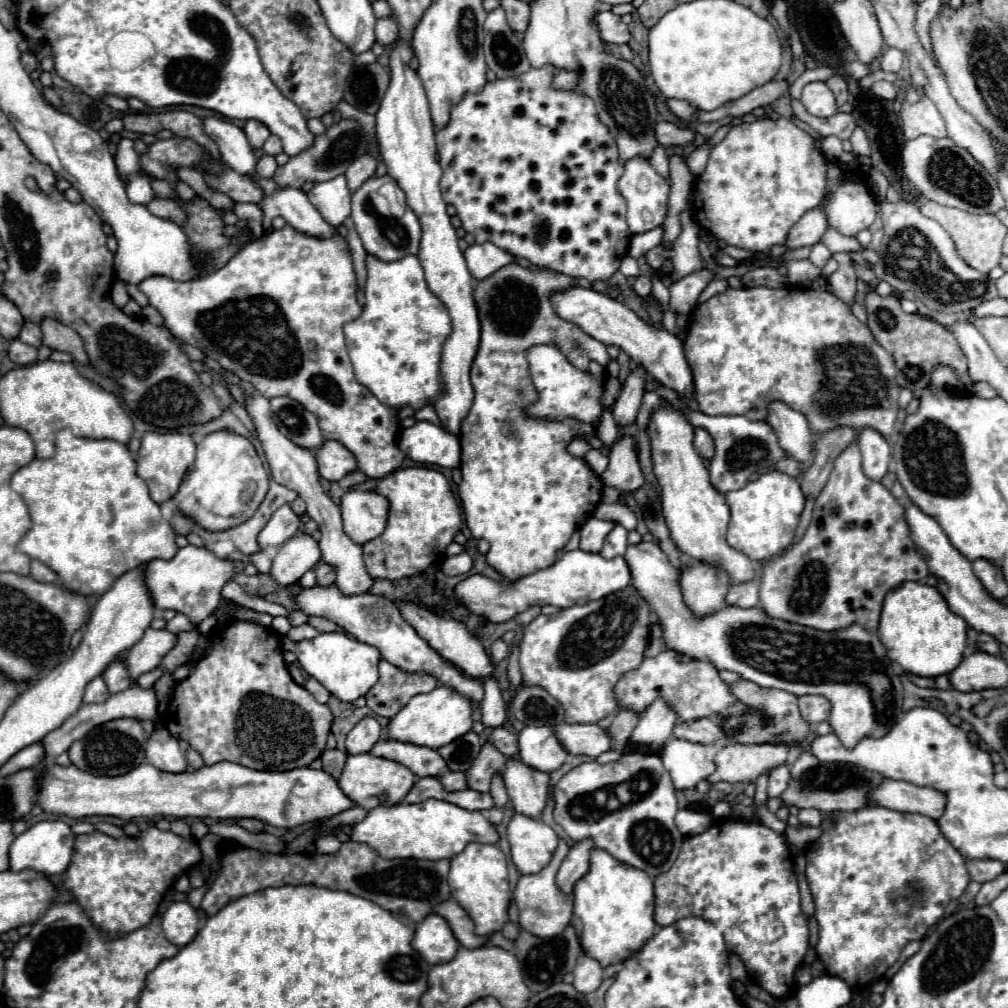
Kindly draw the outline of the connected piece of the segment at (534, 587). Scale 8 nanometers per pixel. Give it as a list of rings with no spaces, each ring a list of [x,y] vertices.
[[[576,549],[564,553],[564,557],[558,559],[552,567],[536,571],[534,575],[528,575],[516,583],[500,585],[484,575],[472,575],[460,581],[454,593],[472,613],[502,623],[512,619],[516,613],[528,609],[530,605],[554,605],[566,609],[570,605],[584,605],[586,601],[598,601],[610,593],[616,593],[618,589],[626,589],[626,585],[632,585],[632,581],[630,581],[630,567],[626,565],[624,557],[604,559],[598,553],[584,553]]]

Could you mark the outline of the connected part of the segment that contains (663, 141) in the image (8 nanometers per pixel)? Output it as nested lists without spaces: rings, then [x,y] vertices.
[[[660,121],[656,125],[656,139],[662,147],[686,147],[694,141],[694,131],[684,125]]]

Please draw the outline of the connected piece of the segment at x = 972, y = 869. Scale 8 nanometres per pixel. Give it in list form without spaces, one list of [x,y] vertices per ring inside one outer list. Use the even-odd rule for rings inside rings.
[[[966,859],[966,869],[968,869],[972,881],[986,883],[986,881],[992,881],[994,877],[998,877],[1006,867],[994,859],[970,859],[970,861]]]

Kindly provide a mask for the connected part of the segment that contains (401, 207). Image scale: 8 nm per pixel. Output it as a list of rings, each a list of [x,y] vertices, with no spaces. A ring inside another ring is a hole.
[[[390,175],[368,179],[352,195],[352,219],[362,239],[364,249],[382,261],[398,261],[406,255],[416,255],[420,249],[420,223],[414,211],[406,205],[404,191],[396,185]],[[382,195],[388,201],[382,201]]]

